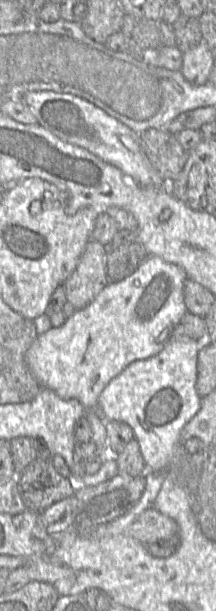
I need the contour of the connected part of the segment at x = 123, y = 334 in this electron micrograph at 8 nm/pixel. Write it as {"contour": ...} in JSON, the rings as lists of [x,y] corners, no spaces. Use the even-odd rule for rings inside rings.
{"contour":[[[149,255],[135,272],[121,281],[109,282],[87,306],[77,309],[63,325],[38,335],[25,353],[25,361],[42,387],[53,390],[63,399],[77,399],[85,407],[98,455],[108,454],[106,420],[99,413],[99,395],[109,381],[131,362],[157,354],[172,337],[174,327],[187,312],[183,294],[186,278],[178,265]]]}

